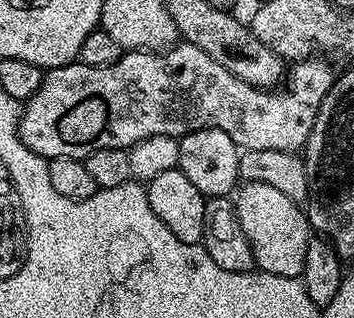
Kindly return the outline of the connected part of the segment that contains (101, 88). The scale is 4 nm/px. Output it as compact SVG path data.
M182 41L162 53L128 51L113 65L104 67L78 61L66 63L63 67L50 68L44 74L37 93L26 100L19 121L19 136L25 145L29 145L29 149L33 149L33 153L46 160L53 157L84 160L97 149L129 149L137 141L145 141L145 137L182 137L197 129L210 127L221 129L221 133L229 133L229 137L233 137L235 144L243 151L281 149L298 152L307 146L313 121L317 121L317 109L337 78L337 71L326 62L330 63L323 57L292 62L278 89L249 85L241 81L241 77L233 77L225 65L217 65L209 53L201 53L197 45Z

